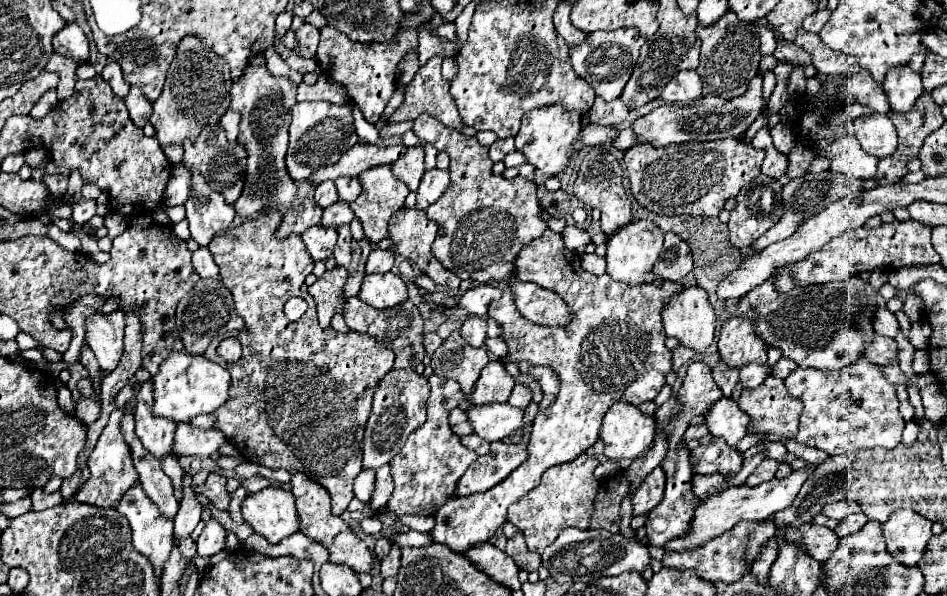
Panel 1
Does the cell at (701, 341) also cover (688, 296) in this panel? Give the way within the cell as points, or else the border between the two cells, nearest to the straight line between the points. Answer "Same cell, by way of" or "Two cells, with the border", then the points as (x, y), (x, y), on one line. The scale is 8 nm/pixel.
Same cell, by way of (694, 321)

